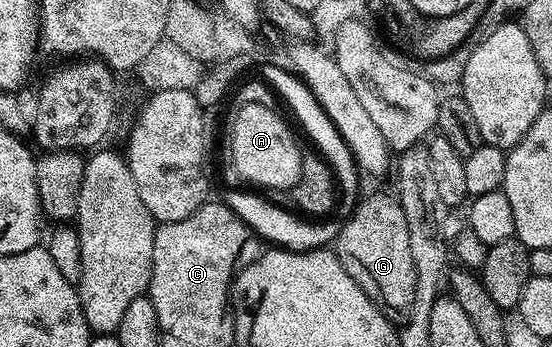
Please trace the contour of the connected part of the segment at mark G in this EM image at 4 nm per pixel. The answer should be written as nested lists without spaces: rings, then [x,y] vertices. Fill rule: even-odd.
[[[374,192],[358,200],[353,211],[346,216],[347,220],[341,221],[336,255],[344,270],[348,270],[348,274],[364,290],[364,294],[368,294],[370,300],[391,313],[406,314],[416,291],[416,266],[412,262],[411,247],[408,246],[404,210],[399,201],[390,196]]]

